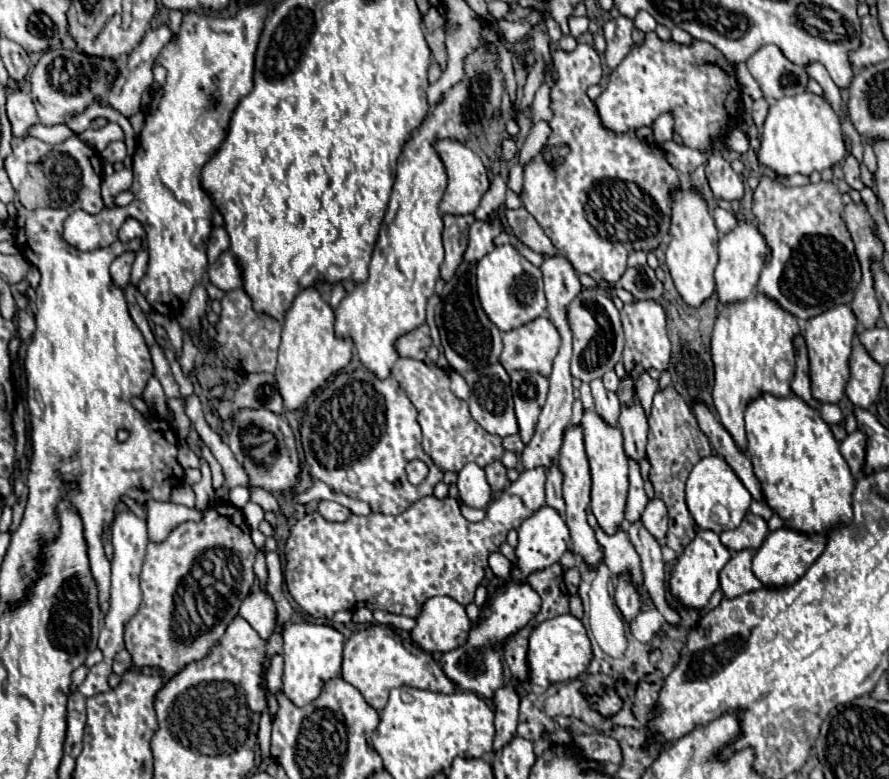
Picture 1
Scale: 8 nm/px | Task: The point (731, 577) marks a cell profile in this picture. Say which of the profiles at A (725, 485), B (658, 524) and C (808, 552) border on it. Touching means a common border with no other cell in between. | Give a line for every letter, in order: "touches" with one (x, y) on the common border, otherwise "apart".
A: apart
B: apart
C: touches (754, 573)

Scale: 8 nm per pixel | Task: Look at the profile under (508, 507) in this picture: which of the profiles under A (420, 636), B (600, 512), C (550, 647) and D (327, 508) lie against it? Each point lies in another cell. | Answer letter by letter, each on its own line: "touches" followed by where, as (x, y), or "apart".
A: touches (439, 595)
B: apart
C: apart
D: touches (330, 520)

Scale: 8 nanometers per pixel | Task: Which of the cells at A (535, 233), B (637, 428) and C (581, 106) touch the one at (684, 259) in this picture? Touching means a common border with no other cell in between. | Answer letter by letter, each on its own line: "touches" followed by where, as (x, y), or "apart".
A: apart
B: apart
C: touches (671, 209)

